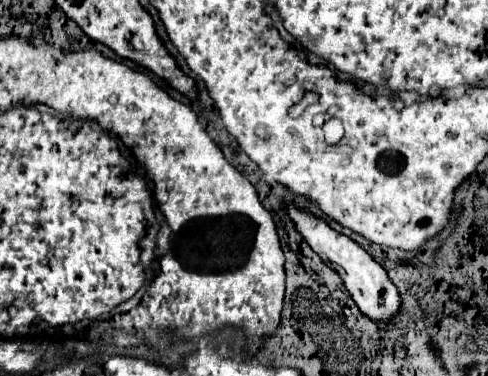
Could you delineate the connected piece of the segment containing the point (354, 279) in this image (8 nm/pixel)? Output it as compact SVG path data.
M288 208L288 216L294 220L298 232L304 236L304 240L310 244L310 248L324 260L324 264L338 272L346 290L350 292L352 300L356 302L356 306L360 308L360 312L364 316L368 316L374 322L386 324L386 322L392 322L400 314L400 292L398 292L398 288L390 282L386 270L378 262L374 262L366 250L362 250L348 236L334 232L324 220L312 216L308 212Z

